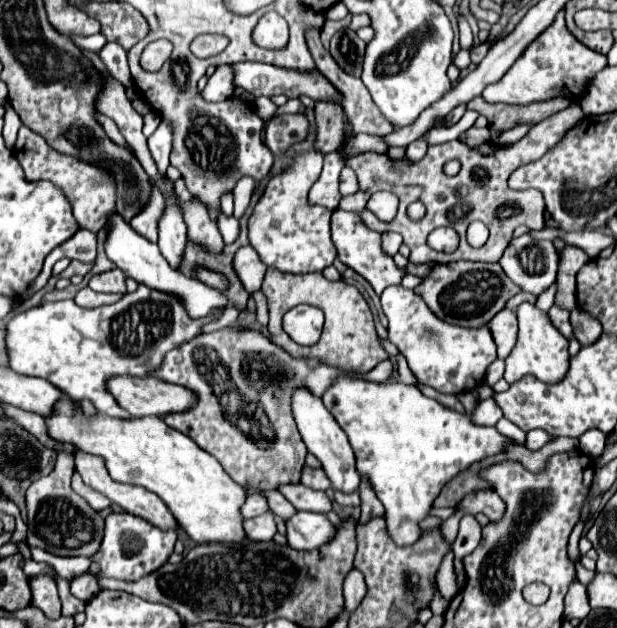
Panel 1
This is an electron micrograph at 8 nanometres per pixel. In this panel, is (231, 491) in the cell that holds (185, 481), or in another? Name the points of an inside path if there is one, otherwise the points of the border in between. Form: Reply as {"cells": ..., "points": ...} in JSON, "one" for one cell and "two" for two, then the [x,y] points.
{"cells":"one","points":[[185,482]]}

